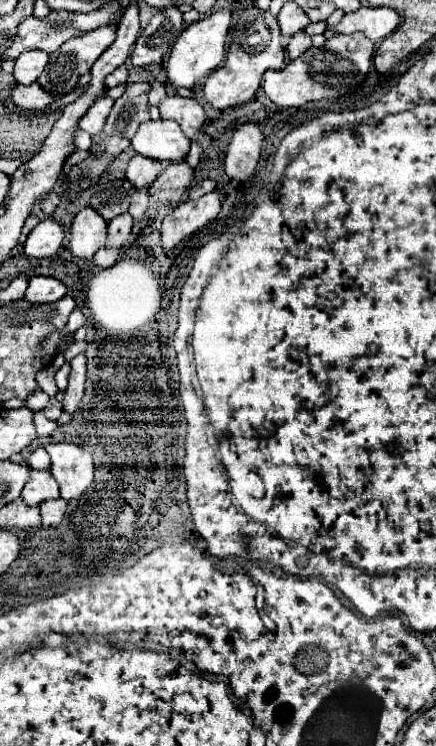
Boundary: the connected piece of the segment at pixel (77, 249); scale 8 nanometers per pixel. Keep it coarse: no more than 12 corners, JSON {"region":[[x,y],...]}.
{"region":[[83,208],[71,224],[69,250],[89,260],[103,248],[107,222]]}

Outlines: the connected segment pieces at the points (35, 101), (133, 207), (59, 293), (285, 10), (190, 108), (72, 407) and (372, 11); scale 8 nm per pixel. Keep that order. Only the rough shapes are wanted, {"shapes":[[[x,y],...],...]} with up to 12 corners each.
{"shapes":[[[37,82],[17,84],[11,100],[21,108],[41,110],[65,94],[51,94]],[[135,190],[129,214],[137,220],[149,206],[149,194]],[[49,276],[29,280],[25,300],[51,304],[67,294],[67,286]],[[287,2],[277,16],[283,36],[293,36],[309,24],[295,2]],[[167,96],[161,118],[175,120],[187,138],[205,124],[205,110],[193,98]],[[85,354],[71,360],[63,412],[79,410],[87,373]],[[361,6],[329,30],[381,42],[399,26],[391,8]]]}

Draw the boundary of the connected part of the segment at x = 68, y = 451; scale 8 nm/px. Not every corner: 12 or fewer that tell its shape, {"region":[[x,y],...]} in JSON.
{"region":[[47,444],[61,498],[93,482],[93,458],[77,444]]}

